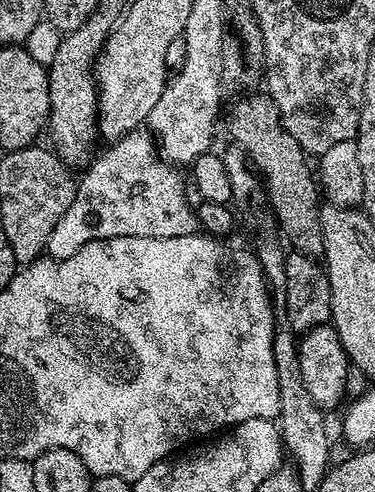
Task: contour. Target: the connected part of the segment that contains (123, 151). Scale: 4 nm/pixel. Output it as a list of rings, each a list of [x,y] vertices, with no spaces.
[[[144,128],[134,129],[105,148],[109,149],[101,154],[98,152],[88,162],[89,170],[79,177],[71,207],[67,207],[63,219],[55,223],[55,231],[51,231],[45,244],[48,256],[54,261],[62,261],[75,255],[75,251],[89,241],[99,239],[175,239],[179,235],[198,232],[194,206],[181,205],[186,178],[181,178],[170,162],[159,159],[152,133]]]

